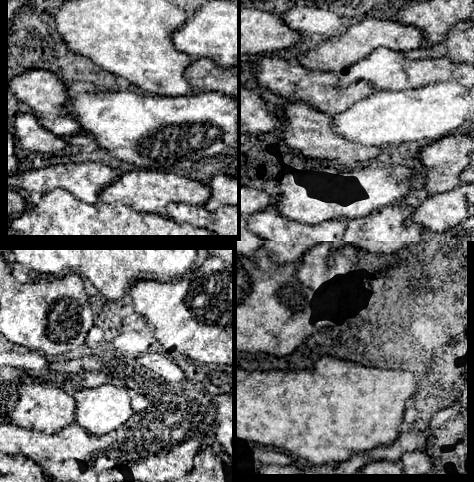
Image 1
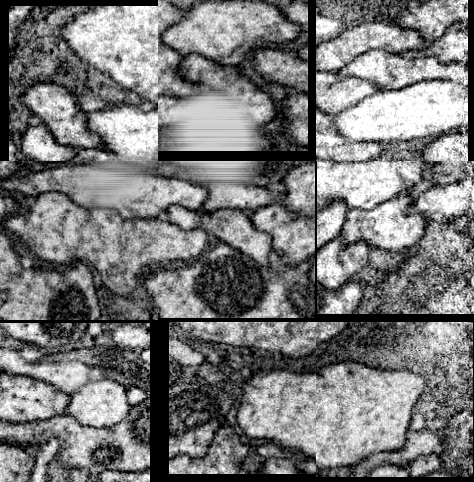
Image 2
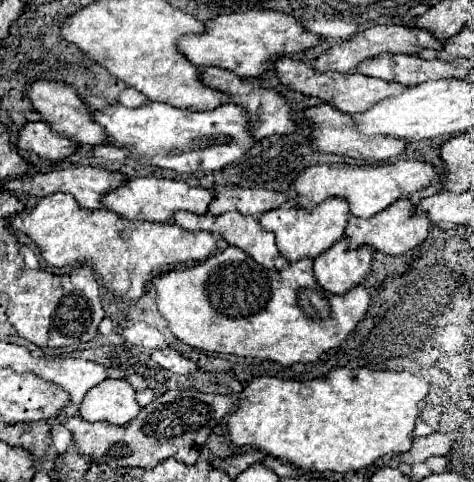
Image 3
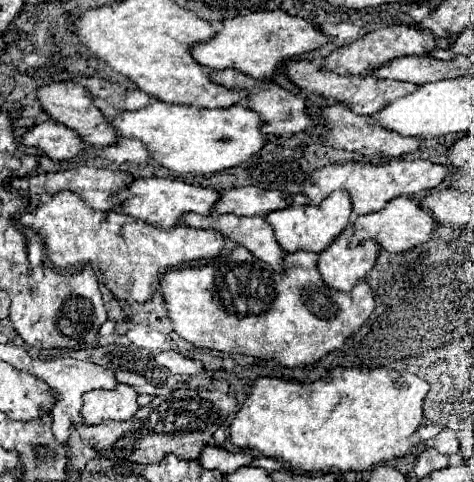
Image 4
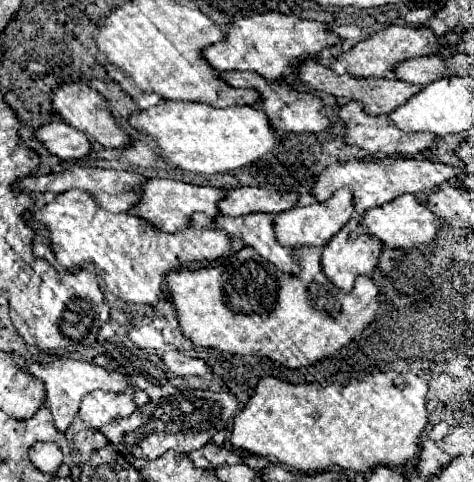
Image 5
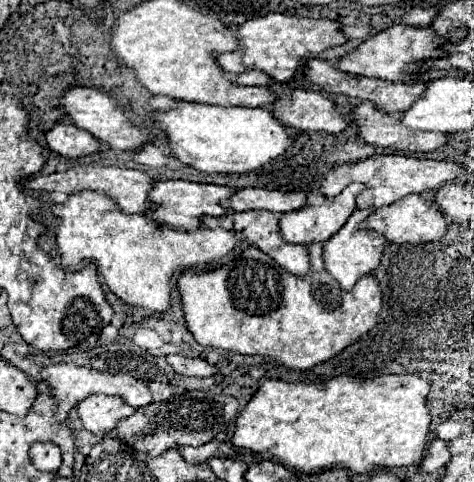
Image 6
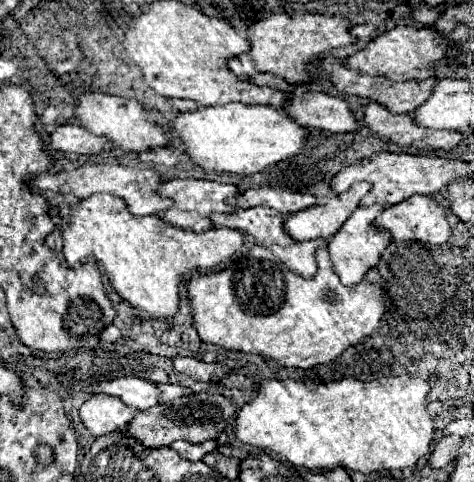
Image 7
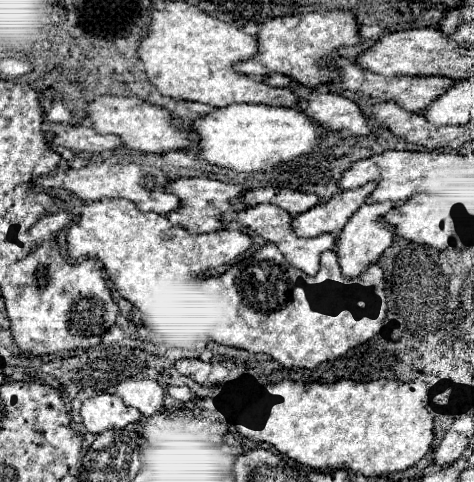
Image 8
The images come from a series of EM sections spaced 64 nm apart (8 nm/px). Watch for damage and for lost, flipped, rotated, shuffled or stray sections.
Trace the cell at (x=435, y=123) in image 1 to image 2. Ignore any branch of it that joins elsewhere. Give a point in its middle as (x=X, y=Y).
(x=433, y=108)

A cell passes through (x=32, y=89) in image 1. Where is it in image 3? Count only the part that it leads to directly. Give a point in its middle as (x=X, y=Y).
(x=59, y=105)

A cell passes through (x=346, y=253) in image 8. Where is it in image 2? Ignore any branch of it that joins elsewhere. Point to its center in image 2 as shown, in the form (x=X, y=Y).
(x=335, y=265)

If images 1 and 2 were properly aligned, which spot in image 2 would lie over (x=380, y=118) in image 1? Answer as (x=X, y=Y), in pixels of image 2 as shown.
(x=370, y=118)

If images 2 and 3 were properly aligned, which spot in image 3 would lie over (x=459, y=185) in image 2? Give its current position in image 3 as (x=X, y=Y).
(x=458, y=193)

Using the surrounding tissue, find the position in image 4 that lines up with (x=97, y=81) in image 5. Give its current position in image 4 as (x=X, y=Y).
(x=97, y=81)

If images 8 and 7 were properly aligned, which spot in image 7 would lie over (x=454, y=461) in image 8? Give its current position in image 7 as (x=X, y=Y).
(x=454, y=461)

